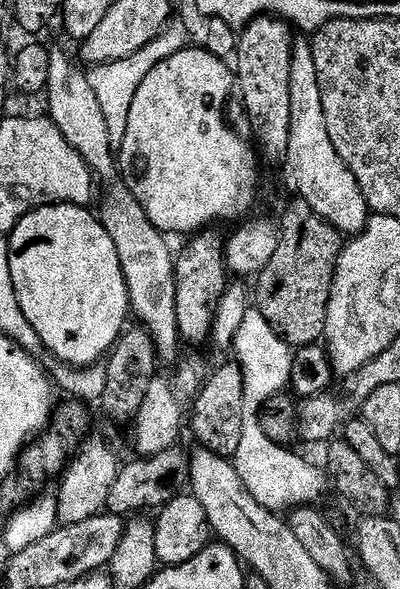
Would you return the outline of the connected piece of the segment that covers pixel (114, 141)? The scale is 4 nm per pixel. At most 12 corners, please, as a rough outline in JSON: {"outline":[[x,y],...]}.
{"outline":[[174,27],[132,57],[87,73],[119,150],[134,94],[189,43]]}

